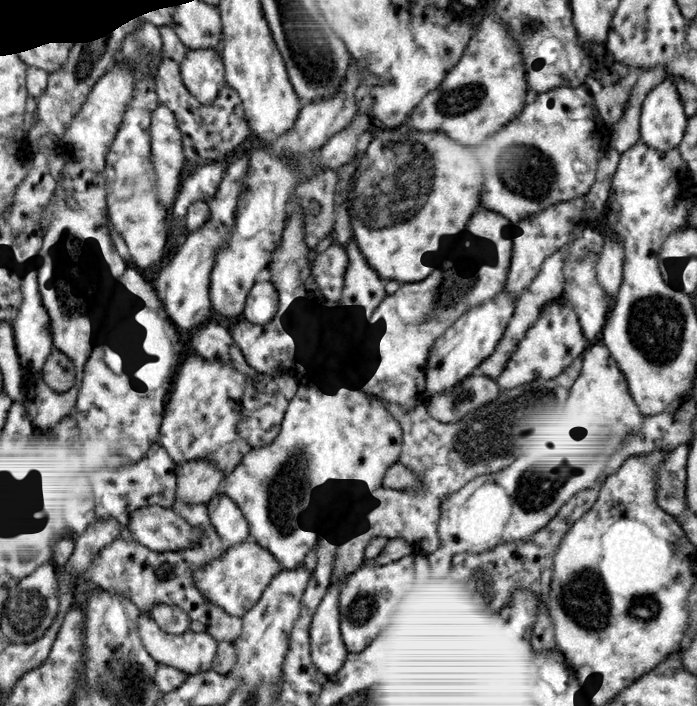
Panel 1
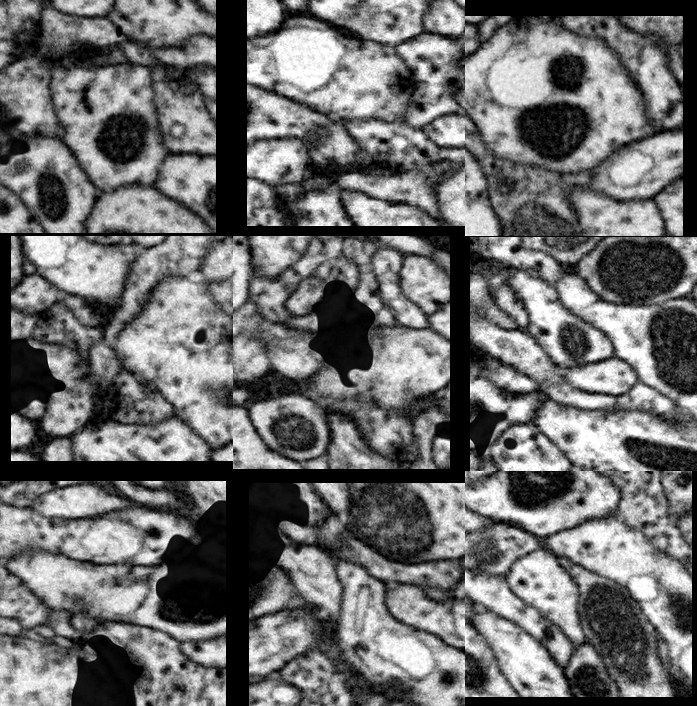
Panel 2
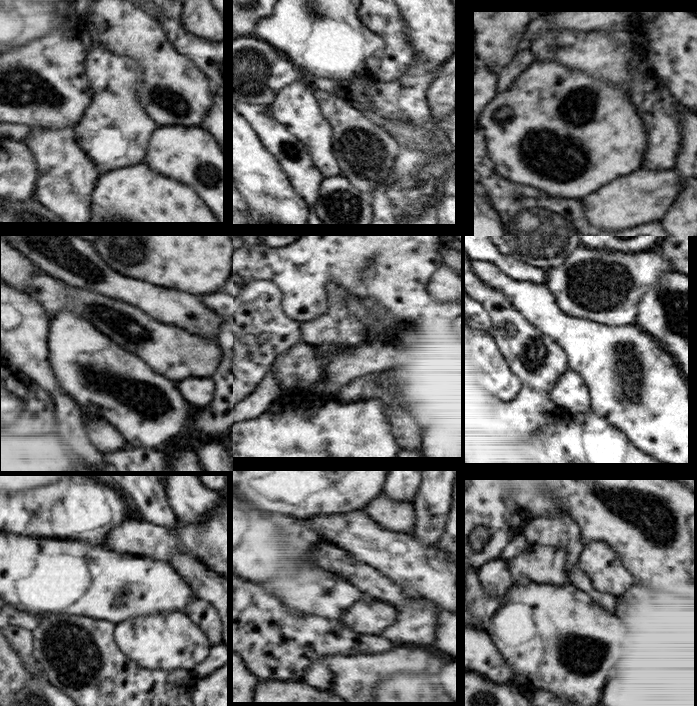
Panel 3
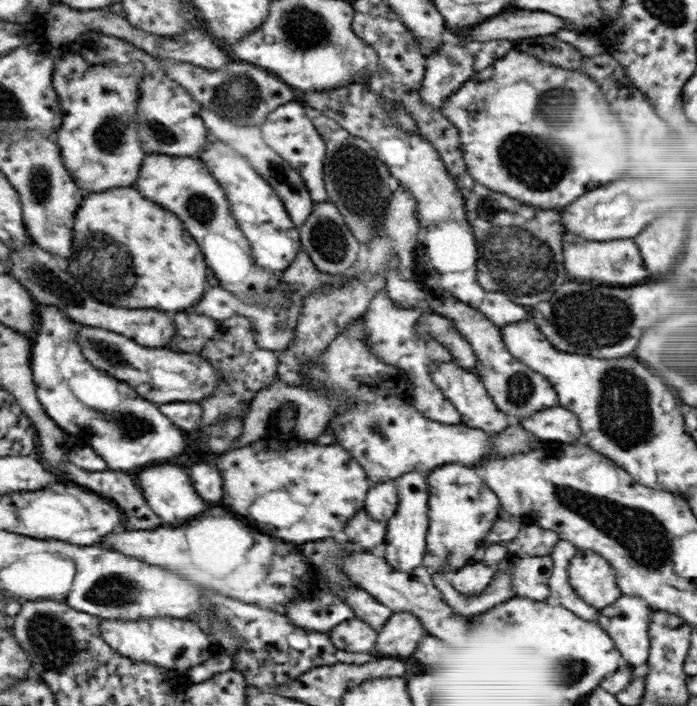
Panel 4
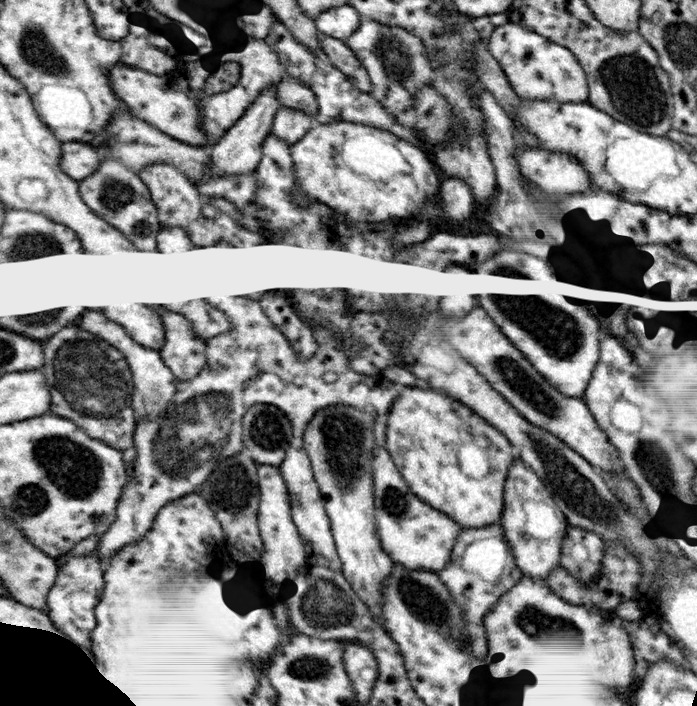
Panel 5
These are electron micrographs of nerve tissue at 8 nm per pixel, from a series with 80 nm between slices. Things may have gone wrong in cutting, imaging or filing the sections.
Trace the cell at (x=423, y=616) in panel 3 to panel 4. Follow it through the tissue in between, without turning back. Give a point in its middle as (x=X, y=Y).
(x=404, y=632)

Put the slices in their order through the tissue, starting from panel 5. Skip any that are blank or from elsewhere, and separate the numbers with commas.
5, 3, 4, 2, 1

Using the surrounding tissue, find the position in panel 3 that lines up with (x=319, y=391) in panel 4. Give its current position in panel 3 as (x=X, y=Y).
(x=342, y=347)

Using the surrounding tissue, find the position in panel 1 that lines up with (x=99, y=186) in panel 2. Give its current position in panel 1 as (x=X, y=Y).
(x=470, y=147)

